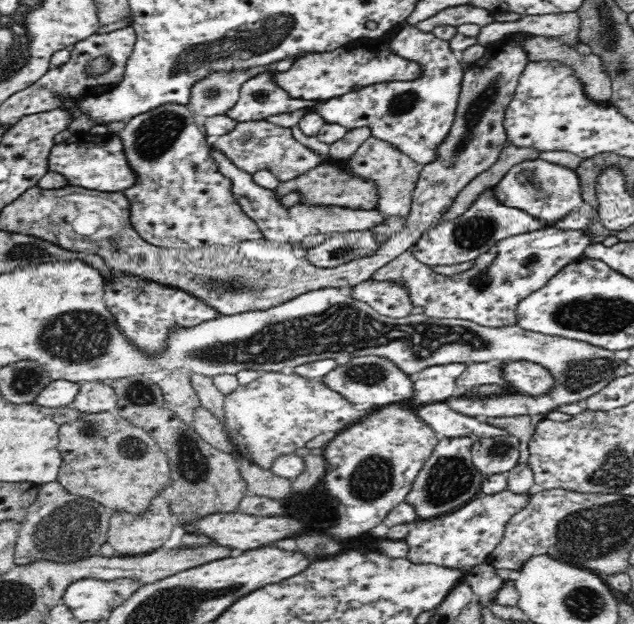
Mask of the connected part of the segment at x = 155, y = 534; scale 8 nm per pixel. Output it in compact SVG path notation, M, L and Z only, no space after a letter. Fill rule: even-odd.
M158 493L150 507L140 513L134 515L133 513L126 513L125 511L115 511L114 515L110 517L109 530L107 535L107 542L114 548L116 556L137 556L143 555L147 552L158 550L172 535L172 529L177 525L175 515L171 512L169 501Z

